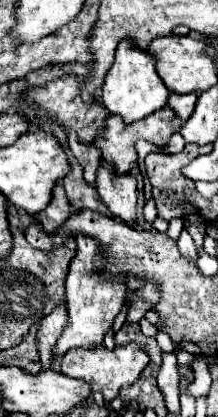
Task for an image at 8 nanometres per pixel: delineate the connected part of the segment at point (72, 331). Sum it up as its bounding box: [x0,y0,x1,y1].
[54,235,126,361]

